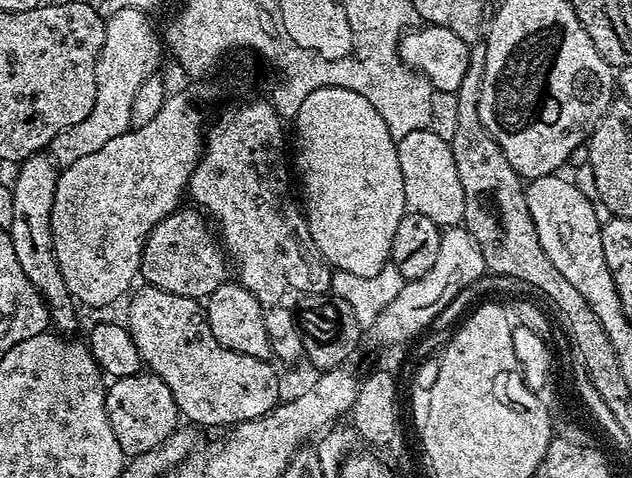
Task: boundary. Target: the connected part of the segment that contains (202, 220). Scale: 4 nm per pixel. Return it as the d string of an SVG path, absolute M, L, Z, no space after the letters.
M192 205L186 207L167 215L148 234L142 249L139 278L147 286L166 289L166 293L204 301L218 285L229 282L230 259L205 212Z

